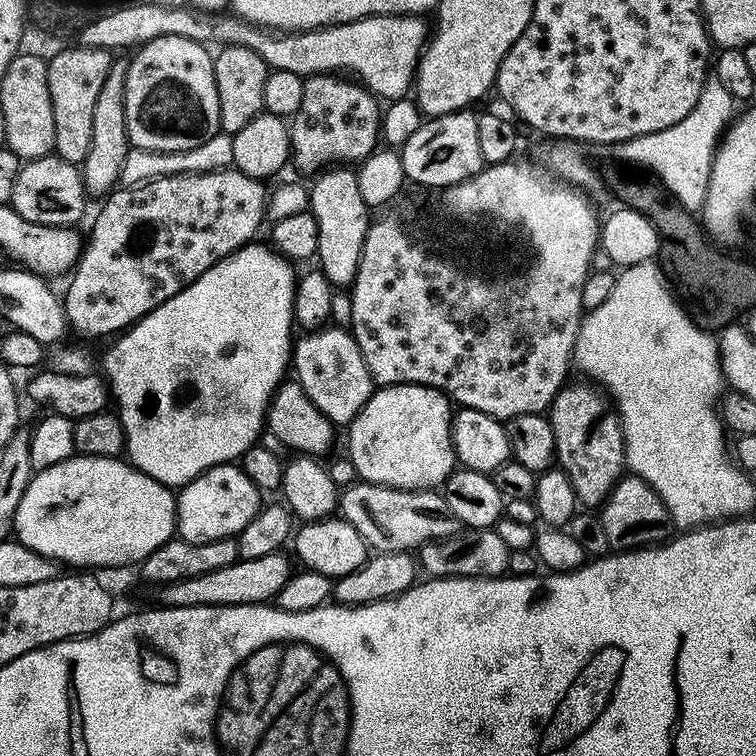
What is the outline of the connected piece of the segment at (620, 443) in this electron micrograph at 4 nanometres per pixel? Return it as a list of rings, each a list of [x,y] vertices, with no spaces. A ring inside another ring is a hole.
[[[583,383],[561,388],[552,400],[550,419],[559,467],[570,478],[577,501],[585,509],[596,510],[625,475],[624,431],[620,417],[610,407],[609,397],[595,383]]]

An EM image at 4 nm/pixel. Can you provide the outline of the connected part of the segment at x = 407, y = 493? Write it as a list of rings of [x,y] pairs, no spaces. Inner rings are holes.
[[[368,480],[350,484],[339,493],[338,512],[362,534],[369,549],[376,552],[418,550],[432,540],[447,540],[462,528],[439,491],[391,488],[385,484],[371,484]]]

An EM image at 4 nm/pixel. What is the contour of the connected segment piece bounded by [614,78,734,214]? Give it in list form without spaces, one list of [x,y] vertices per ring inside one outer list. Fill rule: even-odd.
[[[710,78],[704,84],[704,89],[694,110],[690,110],[690,114],[686,114],[686,118],[682,118],[682,122],[678,122],[674,126],[666,126],[666,130],[658,130],[654,134],[642,134],[638,138],[630,138],[626,142],[615,145],[614,152],[618,159],[625,160],[628,164],[641,164],[642,167],[649,168],[656,175],[653,177],[663,184],[669,196],[679,200],[680,205],[687,212],[699,213],[706,202],[712,159],[716,156],[716,145],[721,139],[726,125],[734,116],[732,107],[734,107],[734,101],[730,90],[725,90],[722,82]]]

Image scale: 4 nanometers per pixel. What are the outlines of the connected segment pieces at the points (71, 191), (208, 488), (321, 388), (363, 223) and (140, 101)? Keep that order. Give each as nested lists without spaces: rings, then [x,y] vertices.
[[[53,154],[21,163],[10,203],[13,210],[26,218],[26,222],[63,228],[79,225],[78,222],[90,203],[90,197],[84,190],[81,169]]]
[[[235,463],[219,464],[205,470],[183,485],[176,496],[176,526],[179,539],[198,542],[227,540],[239,536],[240,531],[259,514],[262,493],[246,478]]]
[[[325,326],[319,332],[301,335],[301,340],[299,337],[292,349],[290,368],[306,398],[310,398],[310,402],[314,402],[314,406],[318,406],[333,425],[347,426],[362,406],[366,406],[374,391],[374,381],[370,370],[366,370],[362,350],[358,350],[358,342],[351,331],[347,327],[332,327]]]
[[[329,166],[323,169],[313,180],[316,181],[310,184],[308,188],[308,208],[317,222],[318,242],[314,256],[316,260],[320,259],[319,271],[326,274],[330,283],[337,289],[348,290],[351,289],[358,274],[358,262],[362,258],[362,246],[366,242],[366,234],[370,223],[370,217],[368,217],[370,209],[362,198],[360,191],[358,191],[358,178],[351,167]]]
[[[160,36],[149,41],[137,51],[136,57],[131,57],[128,73],[126,74],[126,130],[128,142],[133,149],[145,148],[147,152],[189,152],[202,142],[214,138],[220,132],[220,115],[218,114],[218,86],[214,82],[213,53],[207,52],[208,48],[203,43],[180,36]]]

